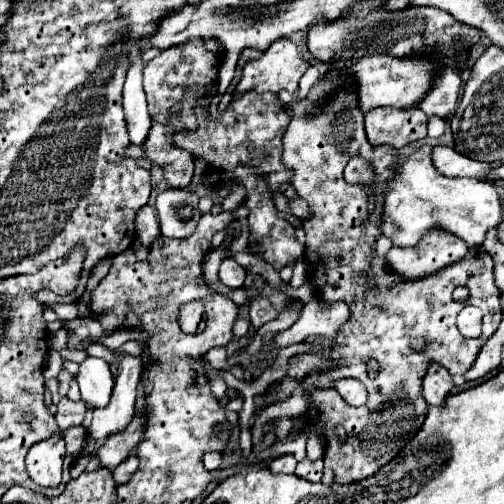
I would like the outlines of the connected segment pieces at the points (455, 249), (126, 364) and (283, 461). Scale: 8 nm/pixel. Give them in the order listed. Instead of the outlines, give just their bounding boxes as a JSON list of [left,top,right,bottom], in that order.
[[388,228,466,278],[88,356,142,440],[268,456,296,474]]

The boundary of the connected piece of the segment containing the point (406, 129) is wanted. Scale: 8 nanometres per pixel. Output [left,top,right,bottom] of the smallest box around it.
[364,106,428,148]

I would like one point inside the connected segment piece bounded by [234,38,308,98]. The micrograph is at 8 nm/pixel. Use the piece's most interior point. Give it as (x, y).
(281, 67)

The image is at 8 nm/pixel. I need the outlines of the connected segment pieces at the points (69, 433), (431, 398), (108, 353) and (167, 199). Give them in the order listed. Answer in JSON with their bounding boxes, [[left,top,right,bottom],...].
[[56,426,86,494],[424,366,454,406],[84,344,116,362],[156,188,200,238]]

